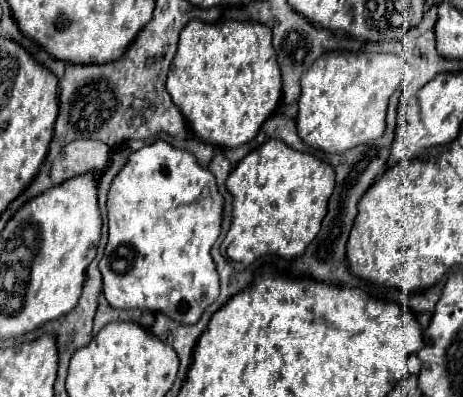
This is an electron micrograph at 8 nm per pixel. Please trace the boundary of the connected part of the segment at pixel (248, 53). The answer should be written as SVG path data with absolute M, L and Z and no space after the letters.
M191 21L181 31L167 91L201 141L231 149L251 141L281 101L281 75L269 27L241 21Z

